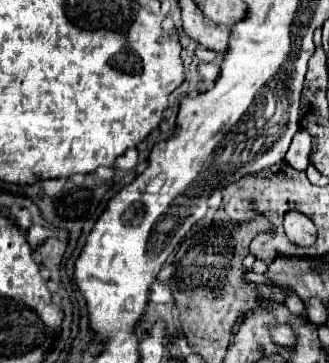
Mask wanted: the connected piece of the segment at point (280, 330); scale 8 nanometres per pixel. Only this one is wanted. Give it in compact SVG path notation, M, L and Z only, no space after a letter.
M276 327L272 329L272 341L278 343L278 345L288 345L288 347L294 347L296 345L296 339L294 339L294 333L290 327Z

